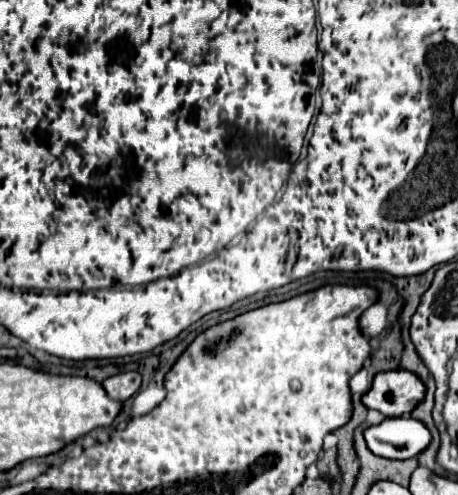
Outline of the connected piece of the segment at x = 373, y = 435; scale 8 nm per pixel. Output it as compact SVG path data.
M412 416L386 418L378 426L370 426L364 432L368 448L382 458L416 458L432 442L430 430Z

